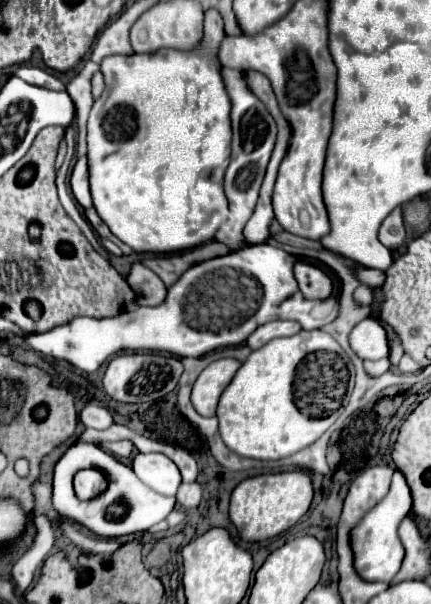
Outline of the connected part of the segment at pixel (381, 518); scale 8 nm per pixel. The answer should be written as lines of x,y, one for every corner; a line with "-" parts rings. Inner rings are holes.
396,469
392,477
392,489
384,501
380,501
372,511
364,515
364,519
352,531
352,549
354,549
354,567
366,581
384,581
390,583
400,571
404,559
404,547
398,539
398,523
412,509
412,493
406,483
402,471

